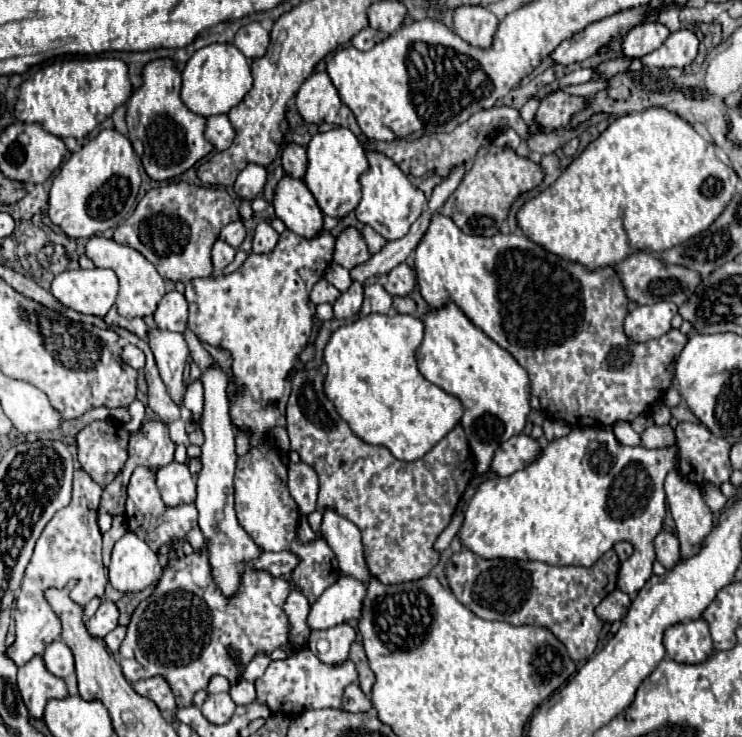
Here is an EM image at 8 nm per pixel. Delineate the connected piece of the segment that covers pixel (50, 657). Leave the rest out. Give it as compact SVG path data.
M54 641L46 647L46 651L42 653L42 659L48 667L48 671L56 677L66 679L68 675L74 673L74 659L72 659L72 651L68 649L66 643L62 641Z

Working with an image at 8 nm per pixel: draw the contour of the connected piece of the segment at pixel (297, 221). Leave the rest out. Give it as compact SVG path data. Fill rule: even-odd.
M284 175L274 189L272 205L284 225L302 237L316 237L322 231L322 213L308 187L290 175Z

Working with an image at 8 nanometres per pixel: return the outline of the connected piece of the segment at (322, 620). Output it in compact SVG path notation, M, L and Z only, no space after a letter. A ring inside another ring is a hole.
M340 575L312 605L308 615L310 629L328 629L338 623L356 621L360 615L366 585L350 575Z

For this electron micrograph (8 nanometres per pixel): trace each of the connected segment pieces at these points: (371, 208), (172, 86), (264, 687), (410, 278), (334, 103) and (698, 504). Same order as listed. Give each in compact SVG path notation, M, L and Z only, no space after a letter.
M362 143L366 157L368 157L368 171L360 175L360 191L362 199L360 205L356 207L356 217L364 225L372 227L376 233L380 233L386 241L402 239L410 225L420 217L422 207L424 207L424 193L420 189L414 189L408 177L400 171L400 167L388 159L384 153L374 151L368 143Z
M154 59L142 69L142 85L126 101L128 139L144 171L154 181L176 179L206 157L214 145L206 139L206 117L194 115L180 99L182 75L174 59Z
M300 649L286 661L272 661L266 673L260 679L256 679L256 691L258 701L266 703L272 711L282 711L284 715L292 717L306 709L324 709L324 707L340 709L344 689L356 679L358 673L352 661L346 661L342 667L328 667L312 651Z
M400 263L398 267L394 267L384 283L384 289L390 295L408 295L414 289L416 283L416 275L412 271L412 267L408 267L406 263Z
M314 73L308 77L296 93L296 107L306 123L334 123L350 129L360 139L366 139L352 115L352 111L340 101L336 87L328 73Z
M670 471L664 481L670 513L676 523L676 535L680 539L680 559L694 557L704 539L712 533L712 511L704 503L698 487L686 483L678 471Z

